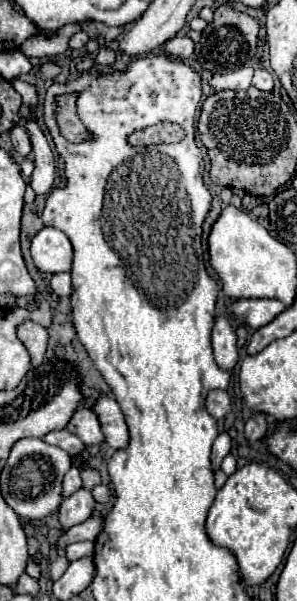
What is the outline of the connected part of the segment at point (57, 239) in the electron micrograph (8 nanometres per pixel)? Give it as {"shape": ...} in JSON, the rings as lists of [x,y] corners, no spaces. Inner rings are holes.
{"shape":[[[44,227],[36,233],[30,249],[36,267],[44,273],[54,275],[60,271],[70,271],[72,267],[72,245],[68,237],[54,227]]]}

